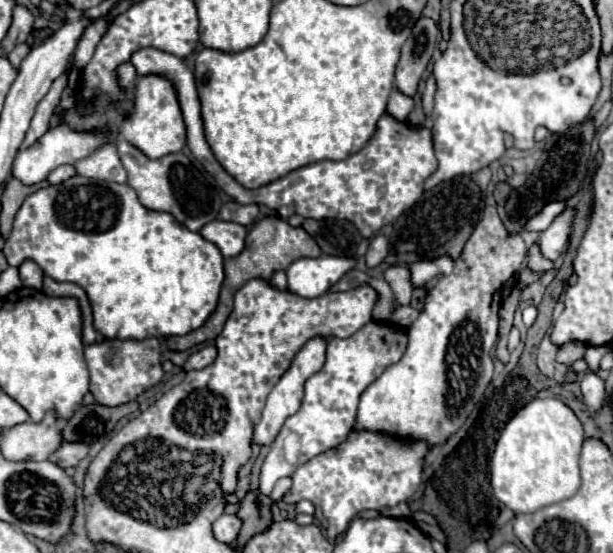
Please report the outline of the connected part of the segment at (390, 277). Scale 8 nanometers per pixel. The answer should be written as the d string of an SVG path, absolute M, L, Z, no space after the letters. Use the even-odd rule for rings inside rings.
M399 265L387 267L385 269L385 281L389 283L389 287L391 287L393 295L395 295L395 301L399 305L409 305L413 287L411 287L411 281L409 281L407 267L399 267Z

